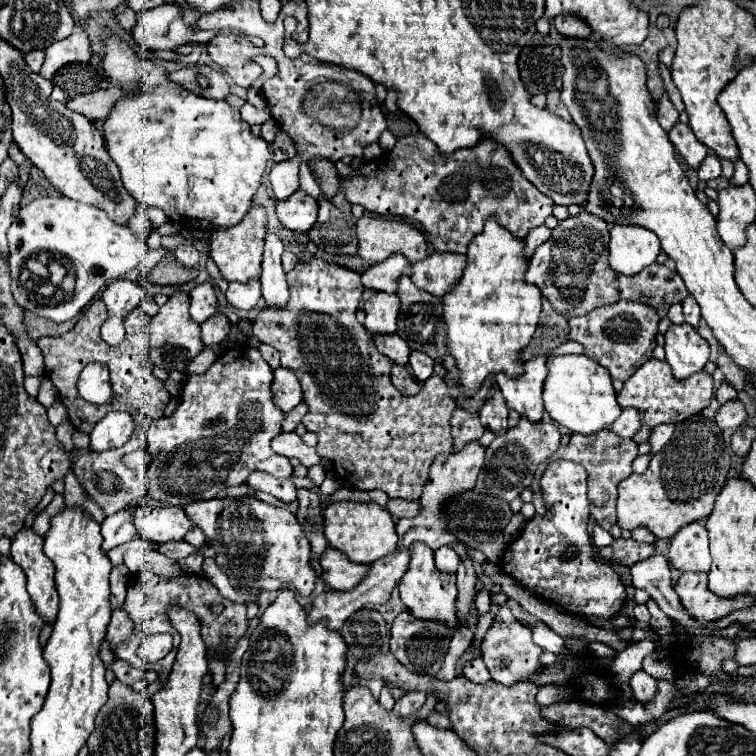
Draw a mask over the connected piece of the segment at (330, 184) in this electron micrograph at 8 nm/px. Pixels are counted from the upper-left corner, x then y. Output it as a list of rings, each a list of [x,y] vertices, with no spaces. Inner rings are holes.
[[[314,160],[314,162],[310,162],[310,166],[316,172],[316,176],[320,178],[320,188],[324,192],[324,196],[334,198],[336,192],[340,190],[340,174],[338,174],[334,162]]]

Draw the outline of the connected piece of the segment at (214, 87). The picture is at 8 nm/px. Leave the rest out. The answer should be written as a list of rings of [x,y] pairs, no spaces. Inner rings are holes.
[[[206,64],[176,70],[170,74],[170,80],[204,98],[222,100],[230,94],[230,86],[224,80],[224,76]]]

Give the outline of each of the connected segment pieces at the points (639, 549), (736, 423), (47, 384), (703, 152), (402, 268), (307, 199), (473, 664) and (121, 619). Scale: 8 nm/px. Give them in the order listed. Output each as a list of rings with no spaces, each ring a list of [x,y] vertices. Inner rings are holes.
[[[618,538],[610,546],[600,548],[598,554],[606,560],[614,560],[626,566],[632,566],[634,562],[640,562],[644,558],[650,558],[656,552],[654,544],[646,542],[636,542],[634,538]]]
[[[730,400],[726,404],[720,406],[720,410],[716,412],[716,424],[726,430],[726,428],[740,428],[744,422],[746,422],[746,408],[740,400]]]
[[[48,378],[42,380],[42,386],[40,386],[40,392],[38,392],[36,400],[38,400],[44,408],[50,408],[50,406],[56,402],[56,398],[58,398],[58,394],[56,394],[54,384],[52,384]]]
[[[674,124],[672,130],[670,130],[670,140],[674,142],[676,150],[682,154],[682,158],[692,166],[692,168],[698,168],[702,158],[708,156],[708,146],[704,146],[690,130],[688,124]]]
[[[392,254],[392,256],[388,256],[388,260],[370,266],[362,274],[362,284],[364,284],[364,288],[396,292],[400,274],[404,274],[410,266],[412,264],[408,262],[408,258],[404,258],[404,254]]]
[[[296,190],[296,194],[292,194],[290,198],[278,202],[276,214],[284,228],[308,232],[316,224],[318,202],[310,194],[304,194],[304,190]]]
[[[480,656],[474,658],[474,660],[470,660],[470,662],[466,662],[462,674],[464,674],[468,680],[480,682],[480,684],[484,684],[484,682],[490,680],[490,672],[488,672],[488,668],[486,668],[486,664],[482,662]]]
[[[116,606],[112,612],[112,622],[108,626],[108,634],[106,634],[110,650],[120,646],[130,634],[134,634],[134,620],[126,614],[126,610],[122,606]]]

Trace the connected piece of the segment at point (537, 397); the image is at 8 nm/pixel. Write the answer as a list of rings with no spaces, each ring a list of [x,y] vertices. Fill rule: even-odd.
[[[532,356],[522,362],[524,374],[510,378],[506,374],[498,374],[496,382],[506,398],[508,408],[526,416],[530,422],[538,422],[544,414],[542,406],[542,386],[548,374],[546,356]]]

